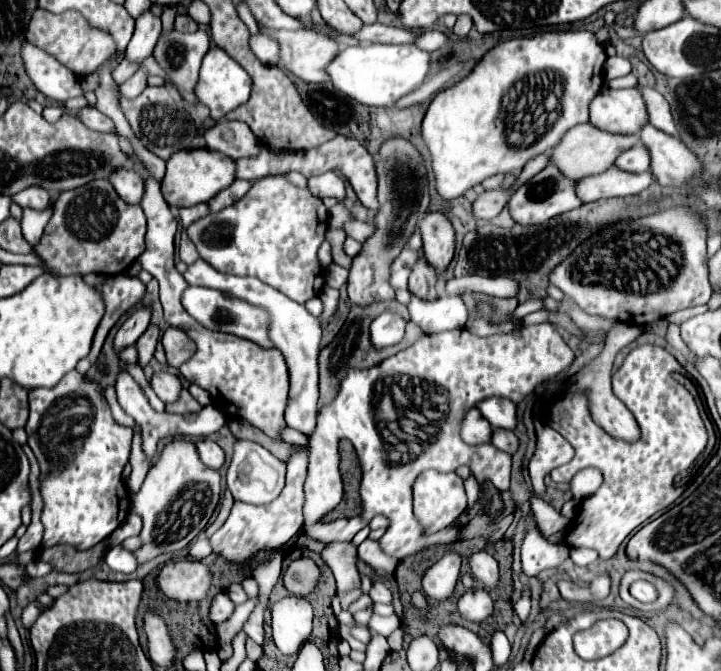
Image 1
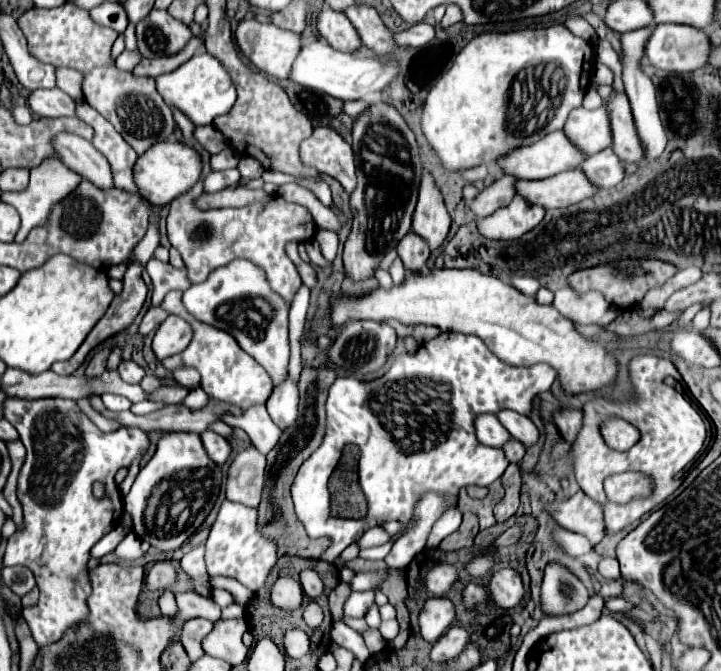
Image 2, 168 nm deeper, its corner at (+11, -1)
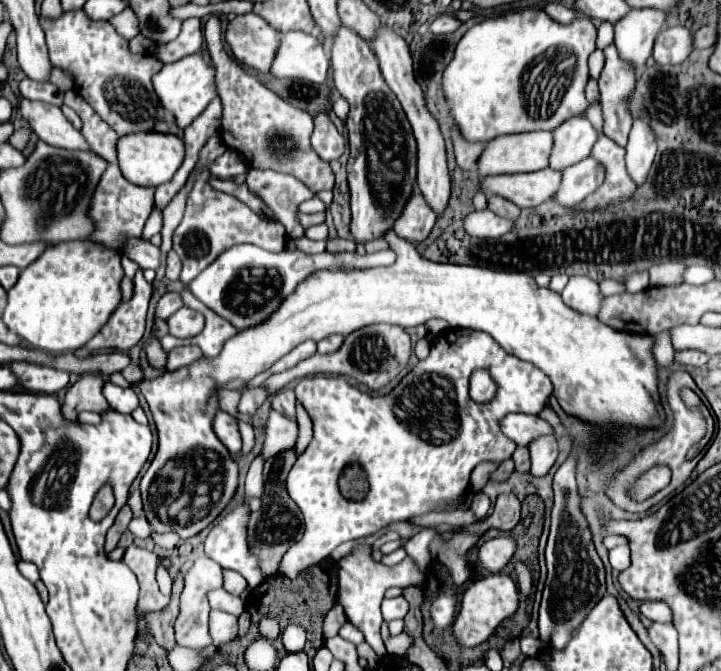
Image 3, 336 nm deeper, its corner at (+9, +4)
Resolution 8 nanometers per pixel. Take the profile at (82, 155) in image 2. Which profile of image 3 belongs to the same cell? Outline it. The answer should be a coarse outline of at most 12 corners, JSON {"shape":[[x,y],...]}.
{"shape":[[20,98],[20,114],[46,144],[90,150],[58,106]]}

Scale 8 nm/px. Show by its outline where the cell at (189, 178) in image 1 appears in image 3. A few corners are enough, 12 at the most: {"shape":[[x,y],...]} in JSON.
{"shape":[[174,134],[118,138],[118,166],[128,182],[160,186],[184,160]]}

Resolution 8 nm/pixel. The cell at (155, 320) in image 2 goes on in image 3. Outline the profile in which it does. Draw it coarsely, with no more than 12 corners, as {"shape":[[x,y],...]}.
{"shape":[[166,292],[156,318],[168,320],[182,306],[180,292]]}

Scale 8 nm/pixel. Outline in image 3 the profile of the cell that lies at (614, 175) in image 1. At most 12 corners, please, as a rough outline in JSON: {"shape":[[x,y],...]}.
{"shape":[[562,172],[486,176],[478,190],[520,208],[550,200]]}

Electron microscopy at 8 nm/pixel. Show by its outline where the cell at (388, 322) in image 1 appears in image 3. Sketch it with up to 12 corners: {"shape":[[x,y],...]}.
{"shape":[[374,324],[338,352],[270,376],[270,394],[312,374],[380,390],[410,360],[404,328]]}

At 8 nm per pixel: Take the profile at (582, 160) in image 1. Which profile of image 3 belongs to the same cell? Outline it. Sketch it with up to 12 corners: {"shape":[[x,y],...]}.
{"shape":[[552,132],[492,138],[478,174],[548,166]]}

